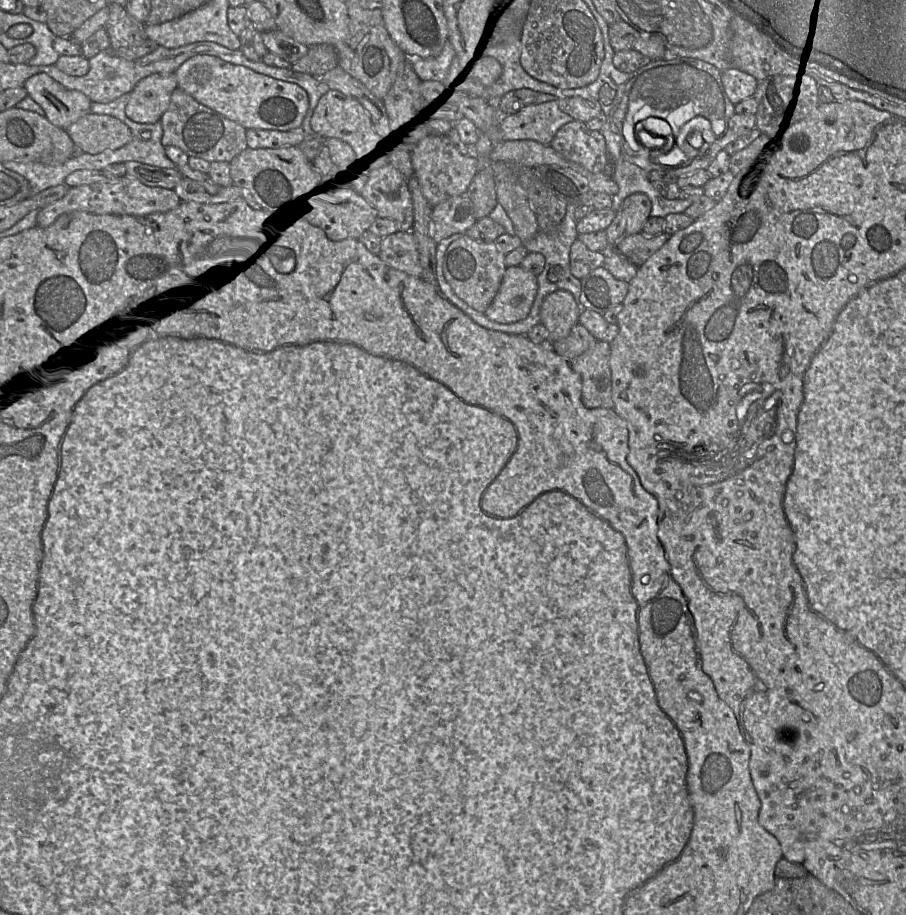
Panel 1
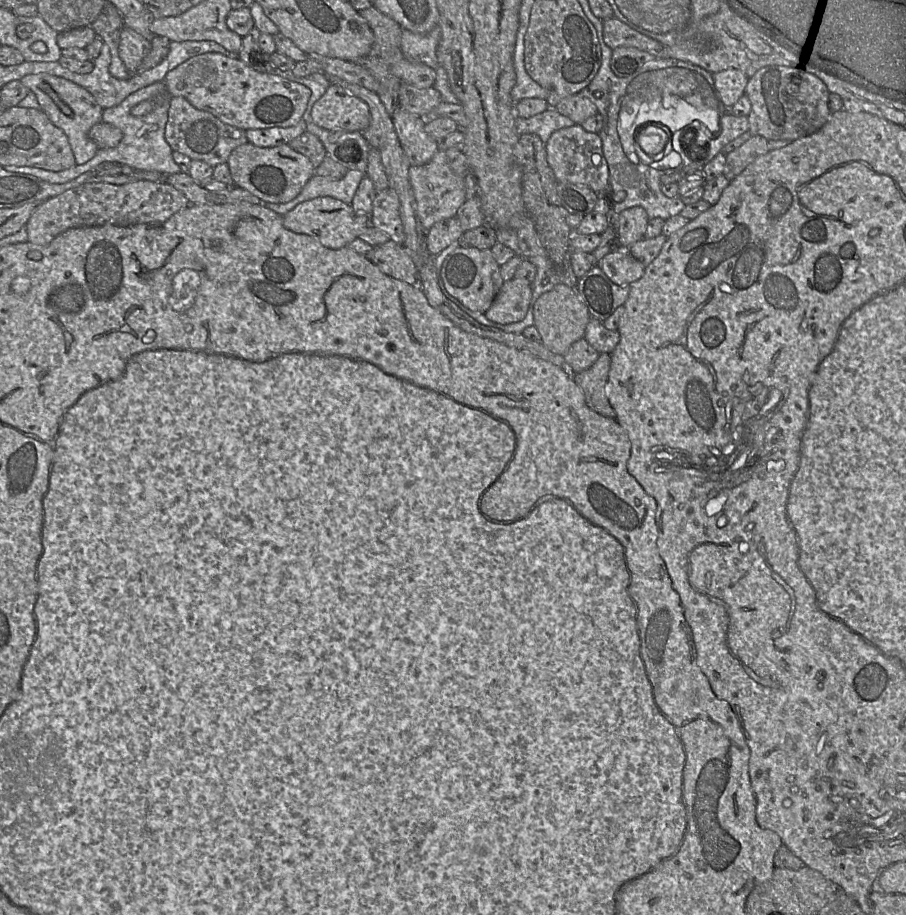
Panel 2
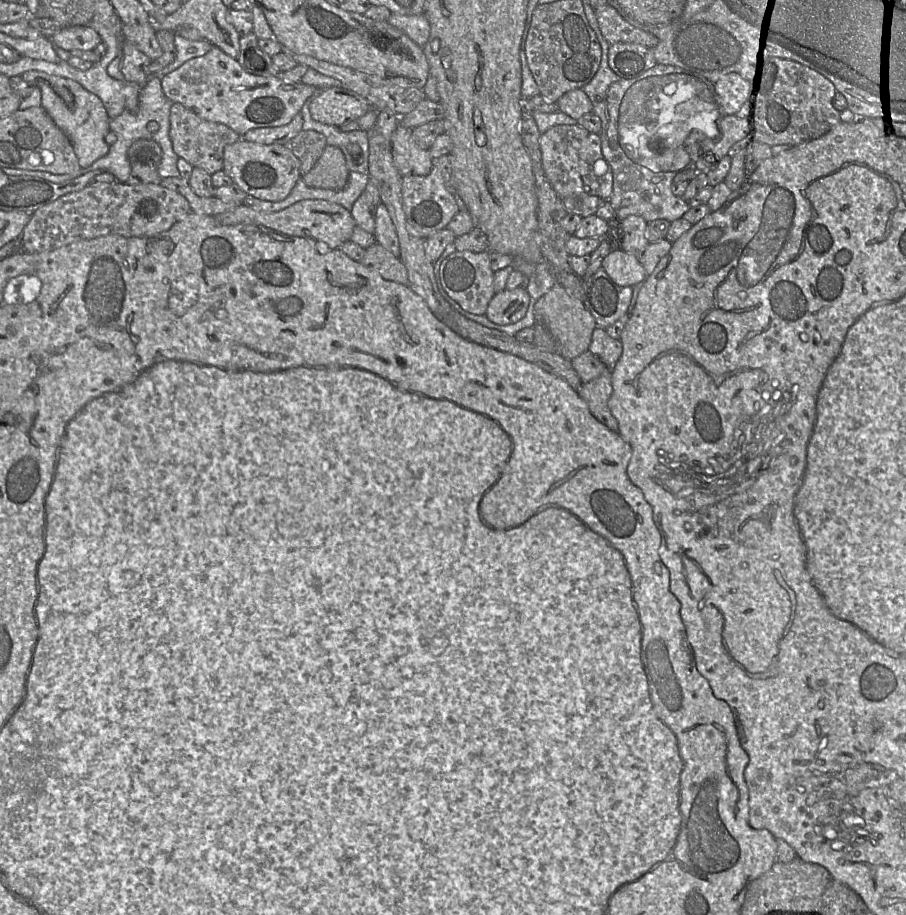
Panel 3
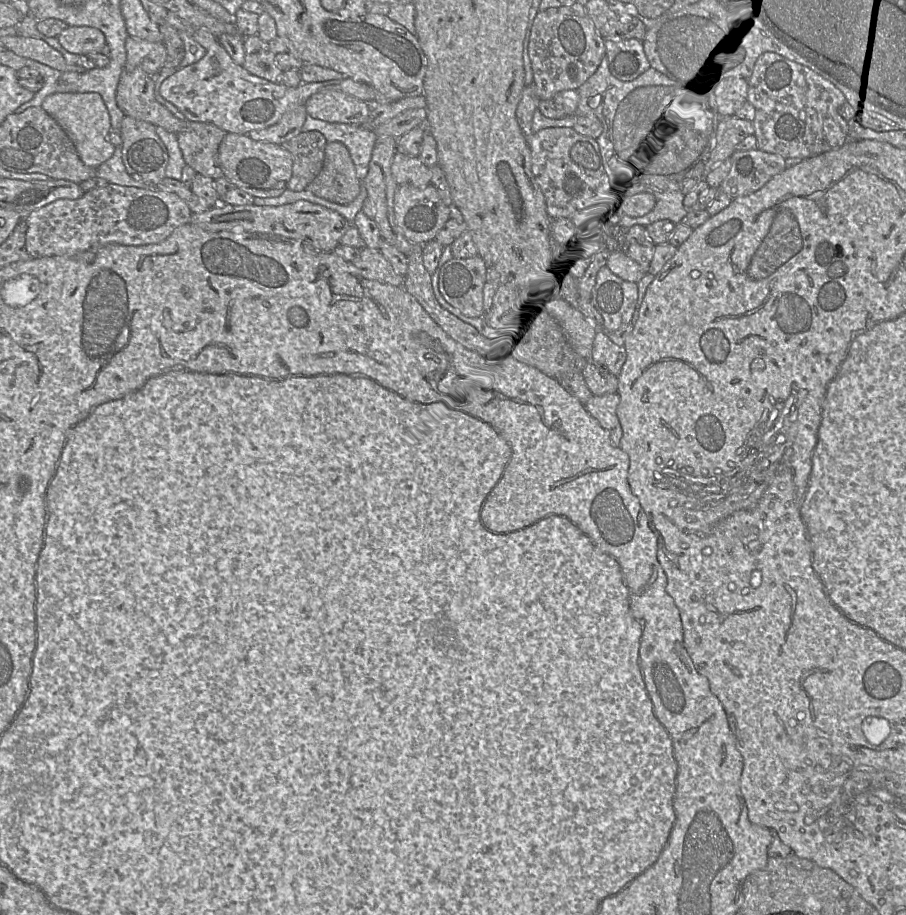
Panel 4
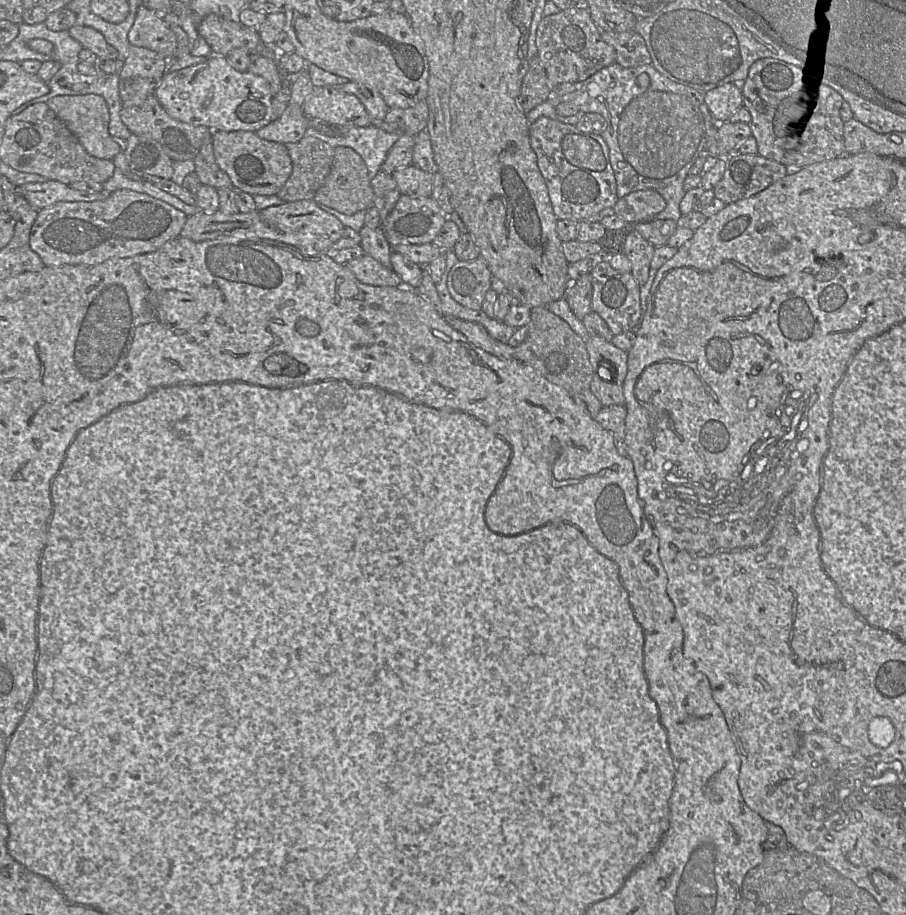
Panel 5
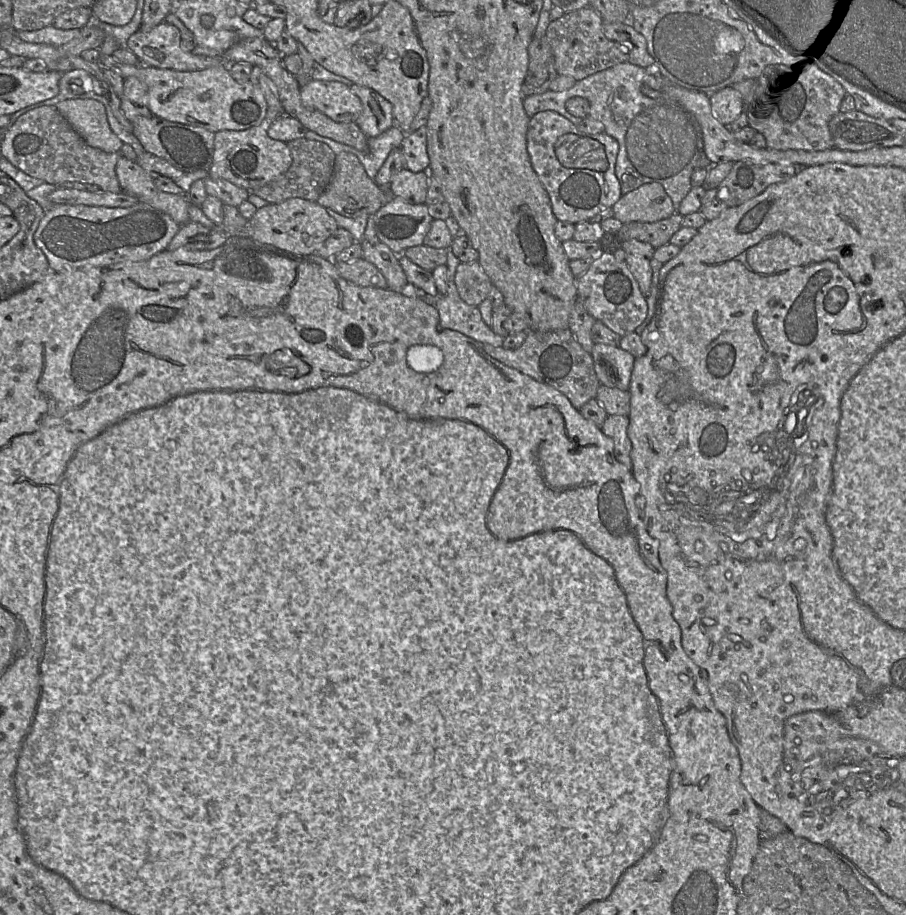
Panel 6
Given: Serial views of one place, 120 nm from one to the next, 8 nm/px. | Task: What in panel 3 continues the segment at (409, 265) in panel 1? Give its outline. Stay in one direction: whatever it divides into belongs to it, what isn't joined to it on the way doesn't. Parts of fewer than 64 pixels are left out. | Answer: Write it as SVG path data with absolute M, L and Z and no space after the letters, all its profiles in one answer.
M377 242L365 249L363 265L379 273L382 278L388 281L408 285L408 272L400 257L393 255Z

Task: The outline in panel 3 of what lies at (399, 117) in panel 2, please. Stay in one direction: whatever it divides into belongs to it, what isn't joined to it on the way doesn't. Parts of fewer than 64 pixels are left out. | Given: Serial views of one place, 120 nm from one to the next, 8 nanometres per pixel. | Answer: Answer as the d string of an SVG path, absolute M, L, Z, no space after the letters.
M399 124L392 138L395 166L405 176L427 176L434 167L429 150L420 148L414 141L412 129Z

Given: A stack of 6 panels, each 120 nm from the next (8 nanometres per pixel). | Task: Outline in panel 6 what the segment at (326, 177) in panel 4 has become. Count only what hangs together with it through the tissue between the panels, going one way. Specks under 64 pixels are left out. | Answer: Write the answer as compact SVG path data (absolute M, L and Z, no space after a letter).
M340 152L335 156L331 181L318 198L317 203L341 216L356 218L362 215L368 215L368 217L375 215L386 201L387 197L383 188L379 187L374 180L368 177L359 159L352 153Z

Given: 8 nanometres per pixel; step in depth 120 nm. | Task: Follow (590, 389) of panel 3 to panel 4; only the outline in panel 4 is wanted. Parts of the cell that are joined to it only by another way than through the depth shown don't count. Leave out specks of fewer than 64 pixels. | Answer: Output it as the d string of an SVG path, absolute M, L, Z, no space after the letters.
M617 392L601 396L592 395L584 404L587 412L609 432L610 440L616 447L620 447L622 427L617 417L617 407L620 397Z

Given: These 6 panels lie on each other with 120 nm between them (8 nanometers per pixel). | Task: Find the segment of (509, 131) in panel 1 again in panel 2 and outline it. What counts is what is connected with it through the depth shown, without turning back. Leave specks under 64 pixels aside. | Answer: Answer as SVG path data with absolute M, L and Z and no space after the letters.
M548 108L542 113L529 118L516 118L515 129L518 135L535 134L546 143L551 134L562 128L575 125L569 118L561 115L555 108Z

